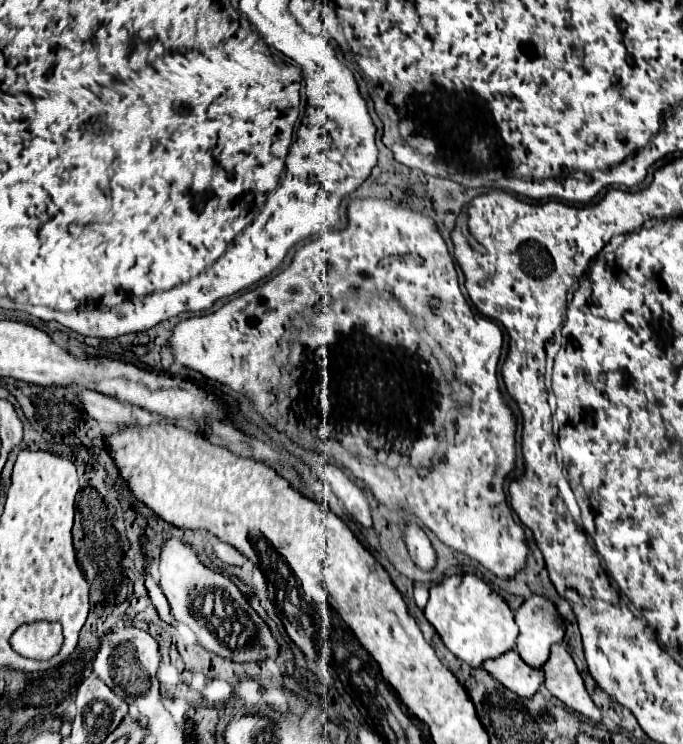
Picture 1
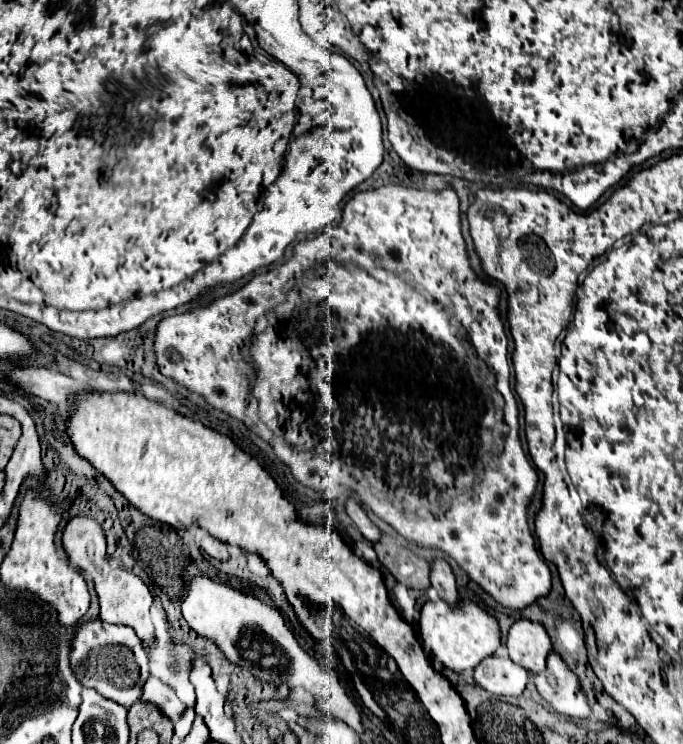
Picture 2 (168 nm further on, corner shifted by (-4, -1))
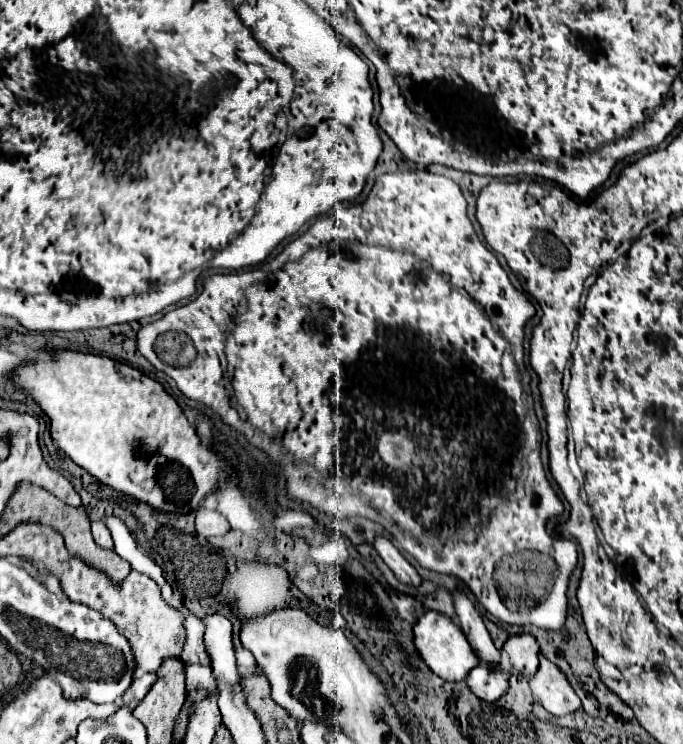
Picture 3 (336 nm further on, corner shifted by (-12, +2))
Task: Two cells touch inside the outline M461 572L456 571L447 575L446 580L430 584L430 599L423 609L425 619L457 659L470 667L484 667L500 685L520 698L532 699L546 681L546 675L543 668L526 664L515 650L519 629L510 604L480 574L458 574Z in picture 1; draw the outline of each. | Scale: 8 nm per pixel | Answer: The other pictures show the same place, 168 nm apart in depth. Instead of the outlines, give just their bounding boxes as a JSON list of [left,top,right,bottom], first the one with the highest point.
[[423,571,519,667],[483,649,546,699]]

